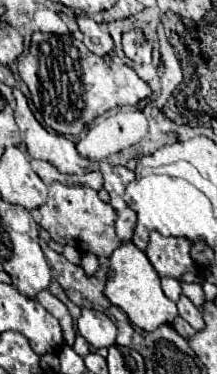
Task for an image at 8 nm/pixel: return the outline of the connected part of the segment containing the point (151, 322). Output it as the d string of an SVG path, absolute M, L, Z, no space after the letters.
M122 243L110 257L110 271L108 271L108 283L106 283L106 297L120 307L130 321L144 329L154 331L162 323L172 323L178 315L176 303L172 303L160 289L160 277L150 265L148 257L134 245L134 243Z

